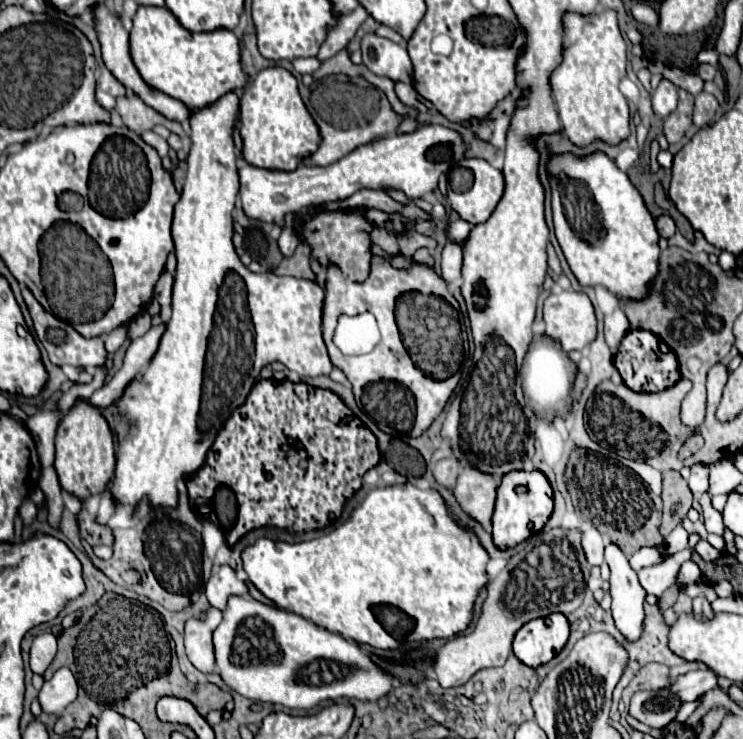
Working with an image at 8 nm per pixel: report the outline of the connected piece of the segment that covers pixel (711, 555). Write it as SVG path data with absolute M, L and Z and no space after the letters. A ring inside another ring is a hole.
M700 540L700 542L696 544L696 548L694 548L694 550L696 550L704 560L716 560L716 558L718 558L718 554L720 554L720 552L718 552L716 548L712 548L706 540Z

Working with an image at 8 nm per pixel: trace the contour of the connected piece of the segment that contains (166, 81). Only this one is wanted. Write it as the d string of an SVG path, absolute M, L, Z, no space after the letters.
M140 6L130 32L130 54L144 82L192 110L214 104L224 94L244 88L248 78L242 68L240 40L232 30L188 32L168 8Z

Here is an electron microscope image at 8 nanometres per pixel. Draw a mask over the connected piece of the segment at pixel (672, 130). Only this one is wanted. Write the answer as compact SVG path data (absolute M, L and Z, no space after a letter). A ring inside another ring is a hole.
M678 90L678 106L668 118L664 118L664 136L670 144L680 142L686 130L692 126L692 108L694 96L686 94L686 90Z

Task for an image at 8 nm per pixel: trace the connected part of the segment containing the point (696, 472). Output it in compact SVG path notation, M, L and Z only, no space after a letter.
M698 464L698 466L692 466L690 470L692 470L692 474L688 478L688 486L690 486L692 494L698 496L708 490L708 466Z

